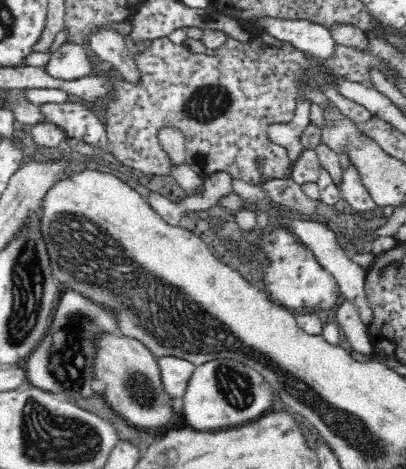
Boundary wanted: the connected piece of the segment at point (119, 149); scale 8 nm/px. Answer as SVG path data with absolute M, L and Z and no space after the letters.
M259 33L248 42L238 42L227 36L224 44L215 50L216 55L194 53L183 44L172 42L170 37L158 37L149 40L148 46L142 52L134 54L138 79L127 79L114 67L107 72L99 72L106 73L111 82L109 98L104 104L107 152L114 154L128 169L134 168L146 175L170 175L174 171L174 162L158 136L162 129L171 128L183 134L183 164L200 175L224 171L235 179L250 184L261 184L262 178L290 178L290 153L286 147L271 142L268 128L272 124L292 122L295 98L303 96L298 82L310 81L306 70L318 74L312 66L307 66L306 51L302 57L302 51L296 50L289 42L272 38L266 33Z

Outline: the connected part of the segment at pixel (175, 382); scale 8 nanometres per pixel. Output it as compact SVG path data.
M176 355L157 357L157 361L160 365L161 380L166 392L172 395L172 398L182 397L197 366Z

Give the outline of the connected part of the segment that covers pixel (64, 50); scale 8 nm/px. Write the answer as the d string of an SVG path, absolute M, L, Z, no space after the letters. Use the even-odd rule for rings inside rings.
M66 40L52 53L45 71L59 80L72 81L90 75L93 68L94 65L84 52L82 44Z

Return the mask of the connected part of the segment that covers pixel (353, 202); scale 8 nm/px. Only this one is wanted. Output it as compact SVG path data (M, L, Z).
M350 164L342 171L342 184L337 186L341 199L351 206L352 211L374 212L378 206L372 200L370 193L362 184L356 169Z

